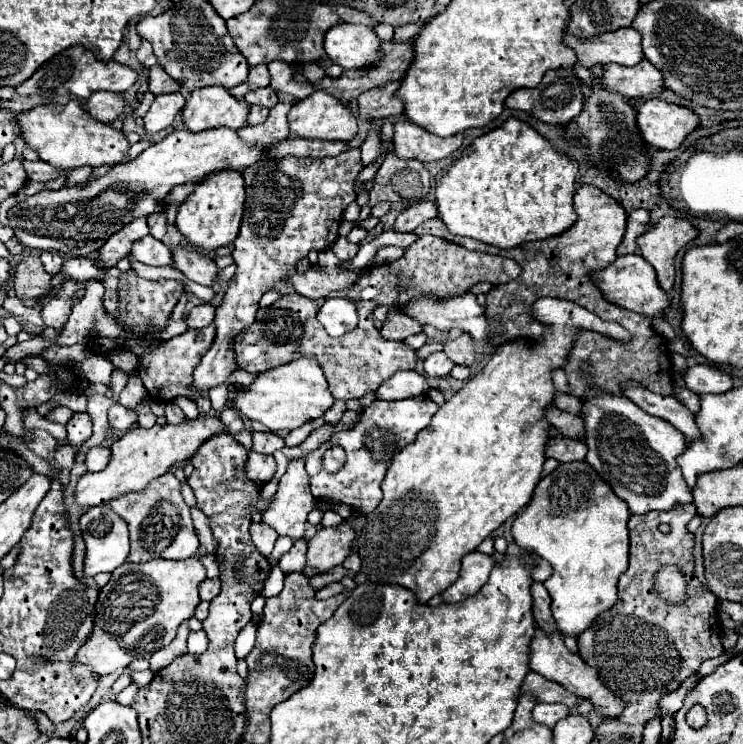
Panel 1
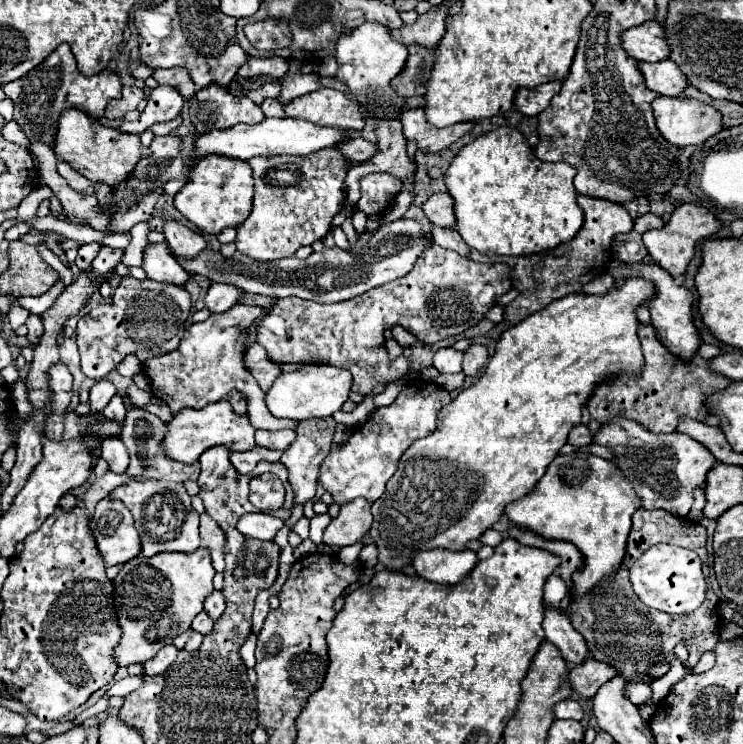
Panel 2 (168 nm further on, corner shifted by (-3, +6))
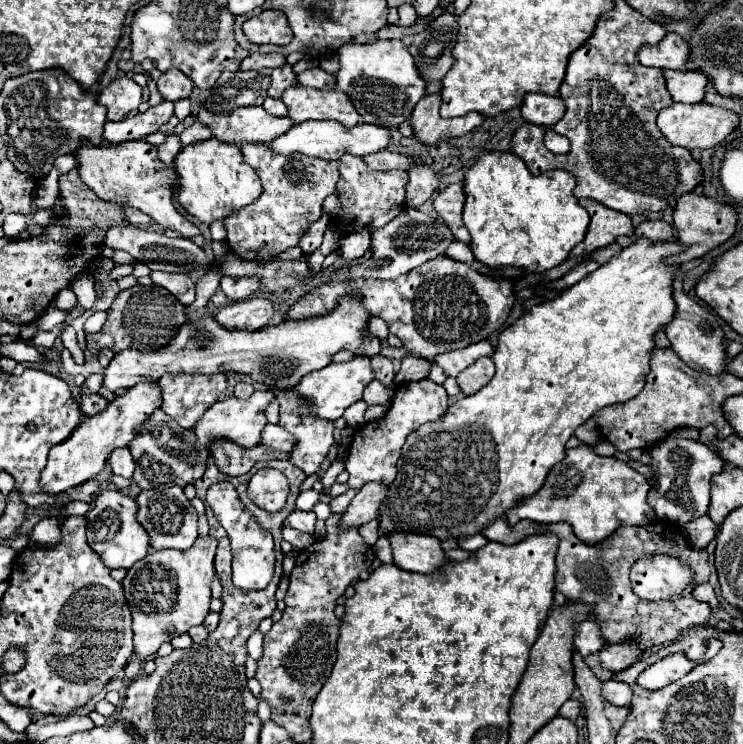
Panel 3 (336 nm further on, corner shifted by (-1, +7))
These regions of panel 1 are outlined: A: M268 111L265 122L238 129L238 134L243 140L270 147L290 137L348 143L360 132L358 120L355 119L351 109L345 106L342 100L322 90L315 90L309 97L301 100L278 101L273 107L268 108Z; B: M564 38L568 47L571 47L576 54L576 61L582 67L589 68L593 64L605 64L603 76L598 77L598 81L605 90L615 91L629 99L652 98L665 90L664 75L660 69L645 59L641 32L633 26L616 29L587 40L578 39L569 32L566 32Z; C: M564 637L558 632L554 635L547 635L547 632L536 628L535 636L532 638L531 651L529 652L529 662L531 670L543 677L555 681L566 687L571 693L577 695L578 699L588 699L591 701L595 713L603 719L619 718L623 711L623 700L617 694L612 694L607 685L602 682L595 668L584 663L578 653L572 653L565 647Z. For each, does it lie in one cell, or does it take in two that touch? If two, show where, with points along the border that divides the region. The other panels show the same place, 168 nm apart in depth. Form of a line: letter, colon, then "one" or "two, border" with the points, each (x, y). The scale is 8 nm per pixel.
A: two, border (296, 100), (286, 115), (291, 136)
B: two, border (644, 59), (631, 66), (614, 62), (605, 64)
C: one

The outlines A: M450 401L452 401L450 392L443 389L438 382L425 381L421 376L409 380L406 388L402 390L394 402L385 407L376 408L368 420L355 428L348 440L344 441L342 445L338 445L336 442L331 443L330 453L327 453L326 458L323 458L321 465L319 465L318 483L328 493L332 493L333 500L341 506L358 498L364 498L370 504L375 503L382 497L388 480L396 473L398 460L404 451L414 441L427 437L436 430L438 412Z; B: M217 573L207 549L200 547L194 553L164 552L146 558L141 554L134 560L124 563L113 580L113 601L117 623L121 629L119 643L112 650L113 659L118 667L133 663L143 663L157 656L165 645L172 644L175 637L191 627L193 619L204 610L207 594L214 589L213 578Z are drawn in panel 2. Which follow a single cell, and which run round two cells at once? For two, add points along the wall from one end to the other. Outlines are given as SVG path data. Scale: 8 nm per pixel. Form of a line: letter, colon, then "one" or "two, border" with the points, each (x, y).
A: one
B: one

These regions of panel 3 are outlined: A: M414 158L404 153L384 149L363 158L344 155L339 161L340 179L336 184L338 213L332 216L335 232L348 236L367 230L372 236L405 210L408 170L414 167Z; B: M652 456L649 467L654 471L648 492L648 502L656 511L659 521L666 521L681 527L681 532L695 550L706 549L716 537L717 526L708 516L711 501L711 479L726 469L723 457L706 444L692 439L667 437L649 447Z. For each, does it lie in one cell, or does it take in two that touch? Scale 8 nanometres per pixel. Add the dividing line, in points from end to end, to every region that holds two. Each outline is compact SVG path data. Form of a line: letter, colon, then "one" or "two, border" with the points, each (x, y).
A: two, border (363, 158), (363, 161), (368, 166), (376, 170), (403, 169), (406, 171)
B: two, border (707, 515), (704, 514), (696, 517), (680, 526)

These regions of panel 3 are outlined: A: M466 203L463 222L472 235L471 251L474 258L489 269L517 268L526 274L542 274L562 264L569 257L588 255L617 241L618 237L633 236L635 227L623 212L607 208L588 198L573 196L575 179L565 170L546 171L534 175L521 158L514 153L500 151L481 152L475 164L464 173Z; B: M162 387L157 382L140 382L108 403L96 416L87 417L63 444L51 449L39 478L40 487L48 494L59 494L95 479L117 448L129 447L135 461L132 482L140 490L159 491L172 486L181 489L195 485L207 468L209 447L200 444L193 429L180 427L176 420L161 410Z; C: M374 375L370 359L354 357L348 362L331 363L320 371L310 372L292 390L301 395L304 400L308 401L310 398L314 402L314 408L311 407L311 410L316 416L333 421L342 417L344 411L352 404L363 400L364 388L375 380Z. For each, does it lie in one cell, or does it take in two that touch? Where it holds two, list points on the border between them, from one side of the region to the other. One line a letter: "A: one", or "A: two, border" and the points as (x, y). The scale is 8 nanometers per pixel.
A: two, border (579, 199), (578, 202), (587, 211), (590, 218), (585, 236), (571, 250), (570, 256)
B: two, border (160, 409), (156, 409), (152, 413), (140, 429), (140, 432), (129, 443), (129, 446)
C: one

